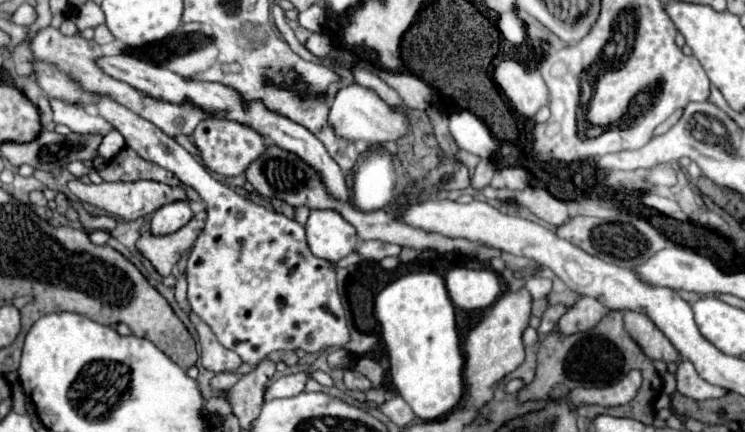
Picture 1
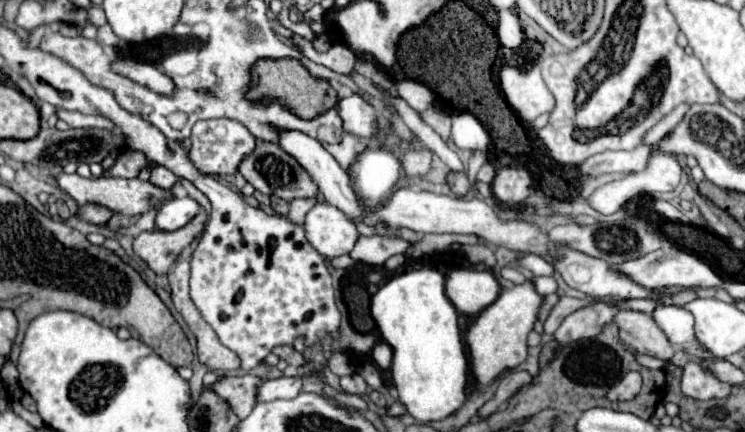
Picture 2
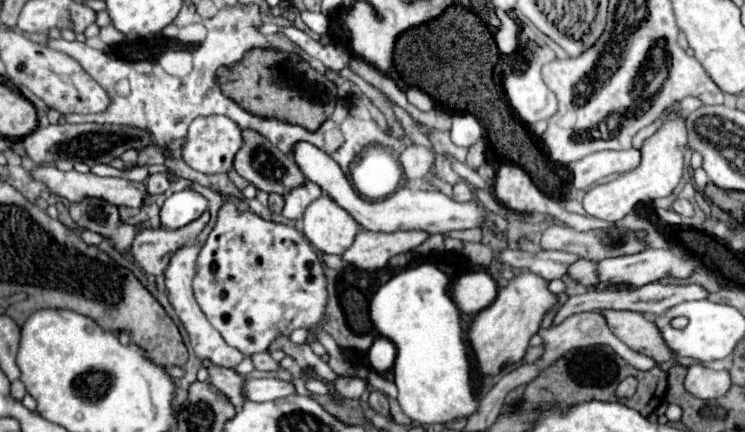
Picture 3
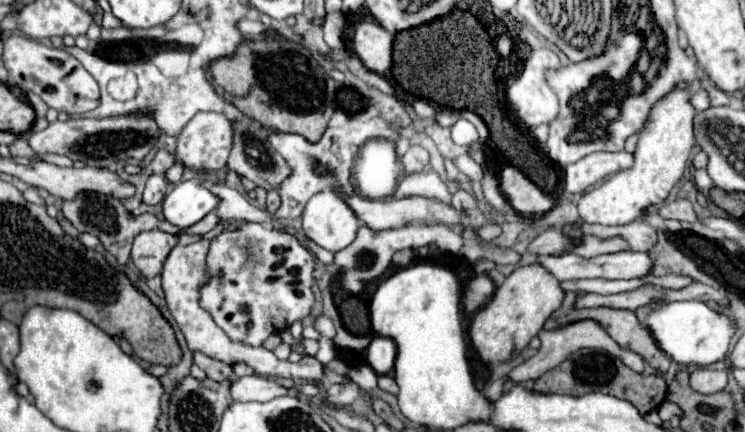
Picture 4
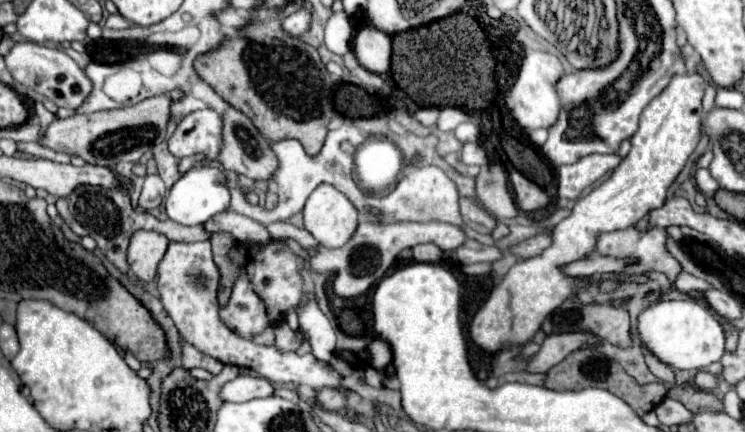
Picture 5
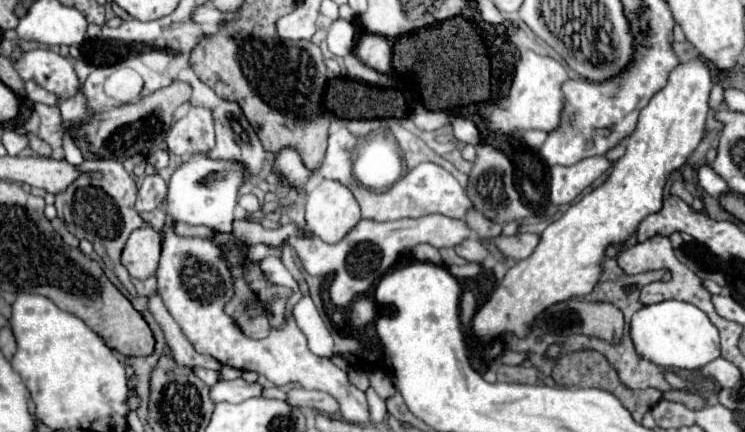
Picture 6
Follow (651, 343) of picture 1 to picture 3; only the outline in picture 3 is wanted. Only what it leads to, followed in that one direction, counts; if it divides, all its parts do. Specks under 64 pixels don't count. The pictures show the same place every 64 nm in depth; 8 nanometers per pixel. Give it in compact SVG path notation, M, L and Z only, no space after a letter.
M602 310L610 330L632 350L654 358L658 364L670 360L670 348L664 344L660 330L652 320L640 312L620 312L620 310Z

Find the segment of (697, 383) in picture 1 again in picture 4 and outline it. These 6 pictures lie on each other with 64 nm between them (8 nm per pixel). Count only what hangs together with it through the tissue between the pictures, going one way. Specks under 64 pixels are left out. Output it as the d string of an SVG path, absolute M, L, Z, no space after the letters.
M694 368L690 372L690 386L700 394L716 394L724 390L728 374L724 370L710 370L710 368Z

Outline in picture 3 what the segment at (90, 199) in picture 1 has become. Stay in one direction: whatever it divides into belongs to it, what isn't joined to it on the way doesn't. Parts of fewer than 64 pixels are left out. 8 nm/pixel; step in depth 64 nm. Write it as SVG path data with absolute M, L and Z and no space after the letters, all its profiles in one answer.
M40 164L36 166L34 170L28 172L30 178L34 178L36 182L42 182L44 186L48 186L48 190L56 196L62 196L70 202L76 202L76 200L82 200L84 196L96 196L96 198L102 198L102 200L108 200L116 206L132 206L132 208L138 208L144 204L146 200L146 188L140 184L140 182L132 182L132 180L124 180L124 178L110 178L110 176L96 176L92 172L86 172L86 174L80 174L76 170L68 170L68 172L62 172L54 166L46 166L46 164Z

